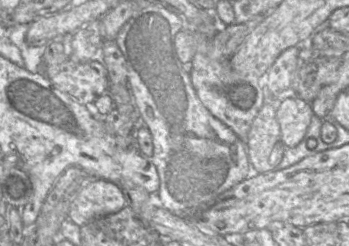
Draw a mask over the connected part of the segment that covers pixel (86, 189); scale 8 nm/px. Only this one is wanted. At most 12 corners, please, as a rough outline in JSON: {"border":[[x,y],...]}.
{"border":[[95,179],[72,201],[68,220],[81,227],[117,213],[119,185]]}

